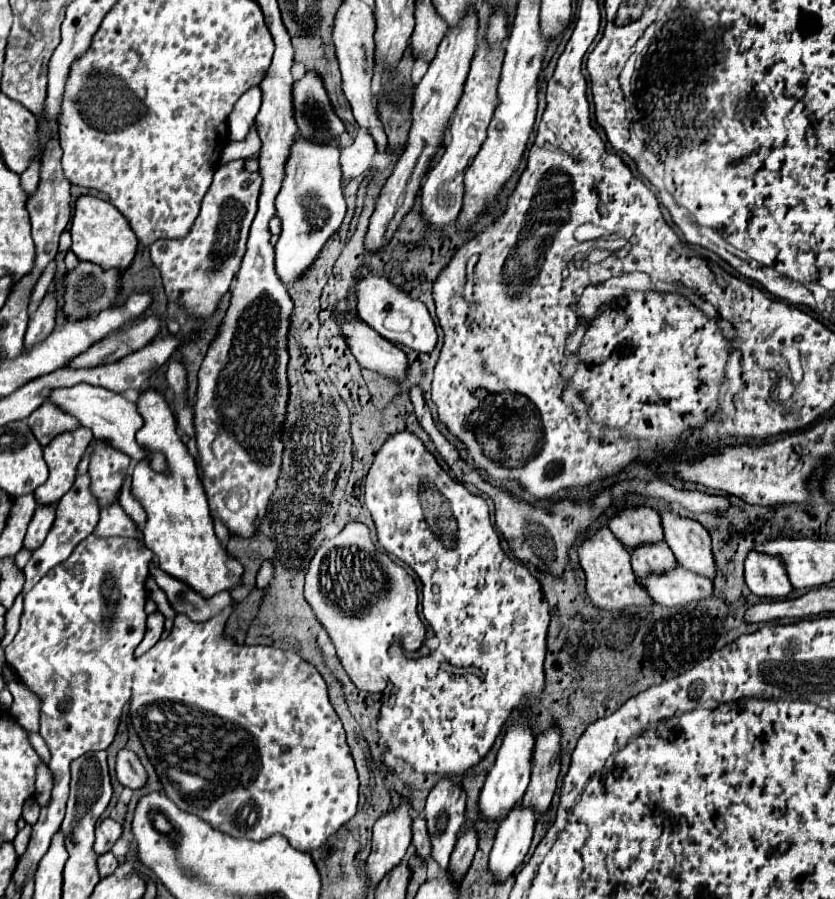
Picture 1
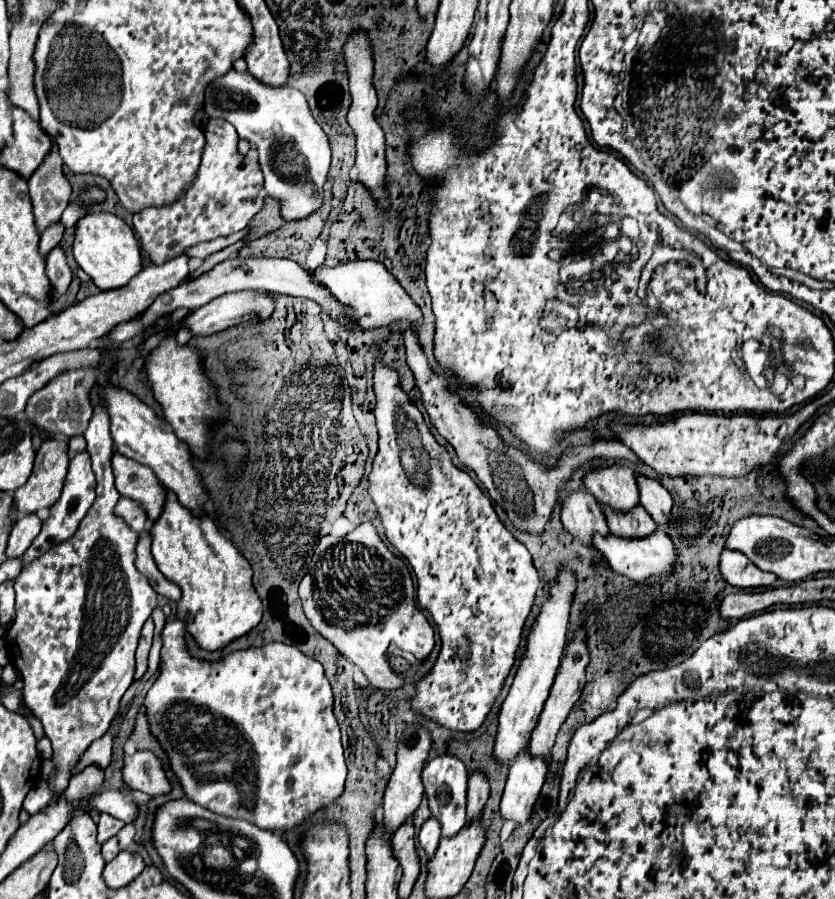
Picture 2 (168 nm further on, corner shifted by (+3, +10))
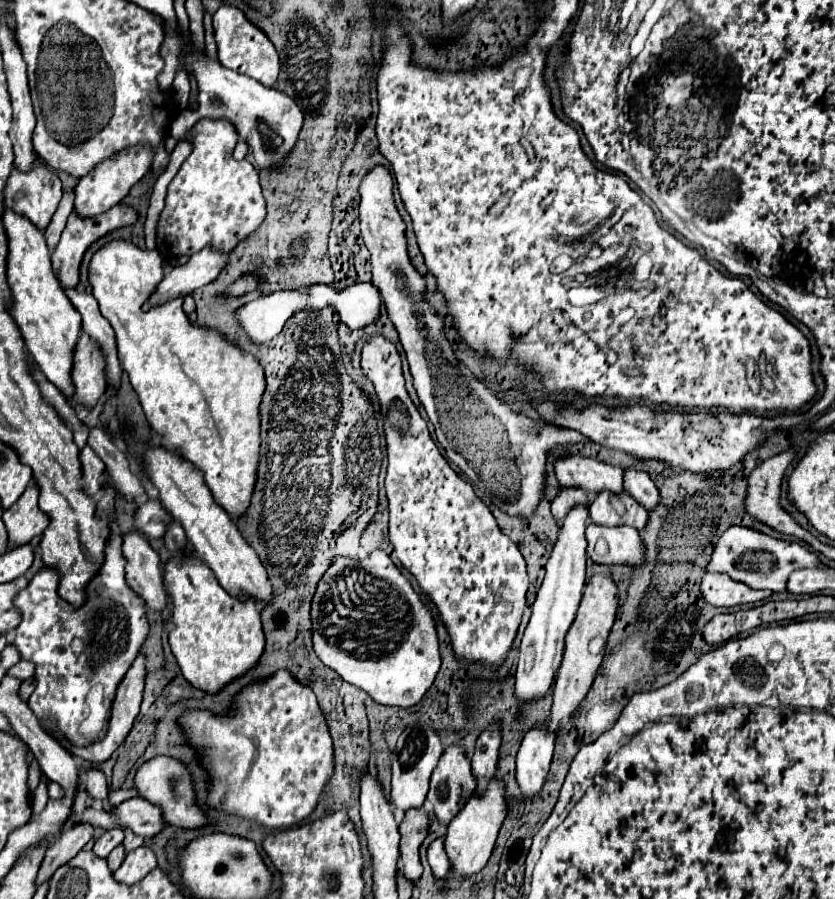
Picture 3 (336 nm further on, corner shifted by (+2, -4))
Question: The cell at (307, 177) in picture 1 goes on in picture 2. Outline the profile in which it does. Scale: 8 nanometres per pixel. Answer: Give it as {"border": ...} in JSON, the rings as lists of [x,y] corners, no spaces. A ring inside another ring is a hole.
{"border":[[[233,68],[219,76],[219,80],[207,84],[205,112],[207,116],[229,120],[243,140],[257,146],[265,190],[279,200],[281,216],[287,222],[301,220],[323,204],[323,184],[327,182],[331,164],[331,146],[299,90],[291,90],[291,86],[267,86],[253,80],[249,72],[237,72]]]}

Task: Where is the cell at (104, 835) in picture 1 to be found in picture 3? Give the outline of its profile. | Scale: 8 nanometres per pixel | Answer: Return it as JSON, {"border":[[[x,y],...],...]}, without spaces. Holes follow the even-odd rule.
{"border":[[[114,828],[114,830],[108,830],[108,832],[102,832],[102,836],[96,840],[94,844],[94,852],[100,856],[100,858],[106,858],[112,848],[120,846],[124,842],[124,832],[120,828]]]}

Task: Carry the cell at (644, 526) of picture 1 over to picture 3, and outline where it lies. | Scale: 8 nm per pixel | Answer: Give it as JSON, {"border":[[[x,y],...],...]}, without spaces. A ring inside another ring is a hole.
{"border":[[[566,456],[556,462],[554,470],[556,470],[560,486],[566,486],[566,488],[578,486],[578,488],[582,488],[586,492],[594,492],[594,494],[600,494],[604,490],[608,490],[612,494],[624,492],[624,486],[622,486],[624,470],[598,462],[598,460],[592,460],[592,458]]]}

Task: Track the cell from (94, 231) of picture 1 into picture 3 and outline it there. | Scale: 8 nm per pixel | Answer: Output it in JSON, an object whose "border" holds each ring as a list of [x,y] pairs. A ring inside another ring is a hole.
{"border":[[[110,240],[108,244],[100,246],[88,264],[88,280],[96,300],[100,302],[100,312],[116,332],[120,364],[130,376],[152,430],[162,436],[162,446],[178,450],[186,460],[204,472],[204,482],[214,500],[228,514],[244,514],[256,482],[260,450],[258,406],[266,386],[264,370],[258,360],[252,358],[252,354],[242,352],[226,338],[220,338],[220,334],[190,326],[182,310],[182,298],[156,306],[150,312],[142,312],[142,304],[162,276],[162,254],[158,250],[140,250],[126,240]]]}

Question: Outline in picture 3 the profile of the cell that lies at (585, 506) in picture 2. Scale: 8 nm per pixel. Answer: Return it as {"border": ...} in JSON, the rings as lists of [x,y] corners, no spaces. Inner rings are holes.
{"border":[[[564,488],[554,500],[552,500],[552,516],[556,518],[558,524],[564,522],[566,514],[578,506],[578,504],[590,504],[588,494],[584,490],[576,490],[576,488]]]}

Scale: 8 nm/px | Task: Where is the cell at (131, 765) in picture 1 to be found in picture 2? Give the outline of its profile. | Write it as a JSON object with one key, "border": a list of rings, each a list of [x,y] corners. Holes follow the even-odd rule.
{"border":[[[137,750],[133,756],[125,756],[123,780],[133,790],[149,796],[163,796],[171,792],[171,784],[163,772],[161,760],[149,750]]]}

